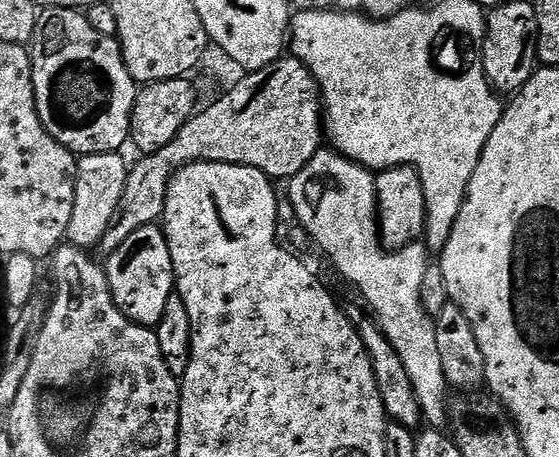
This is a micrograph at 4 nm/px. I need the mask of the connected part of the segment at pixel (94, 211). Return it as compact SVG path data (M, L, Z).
M95 153L82 155L77 161L75 205L72 209L71 221L68 225L66 239L68 243L84 250L100 245L103 233L110 226L111 218L119 206L119 199L123 196L123 188L126 187L126 176L128 174L128 161L125 162L123 154Z

